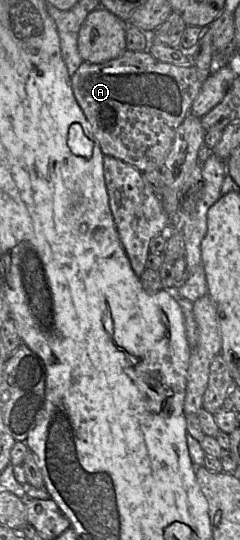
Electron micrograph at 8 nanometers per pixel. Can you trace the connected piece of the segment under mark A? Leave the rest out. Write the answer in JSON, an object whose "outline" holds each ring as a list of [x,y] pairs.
{"outline":[[[126,49],[121,56],[103,63],[83,61],[71,76],[71,86],[102,153],[146,172],[160,170],[177,128],[210,74],[194,66],[161,62],[147,50]]]}

